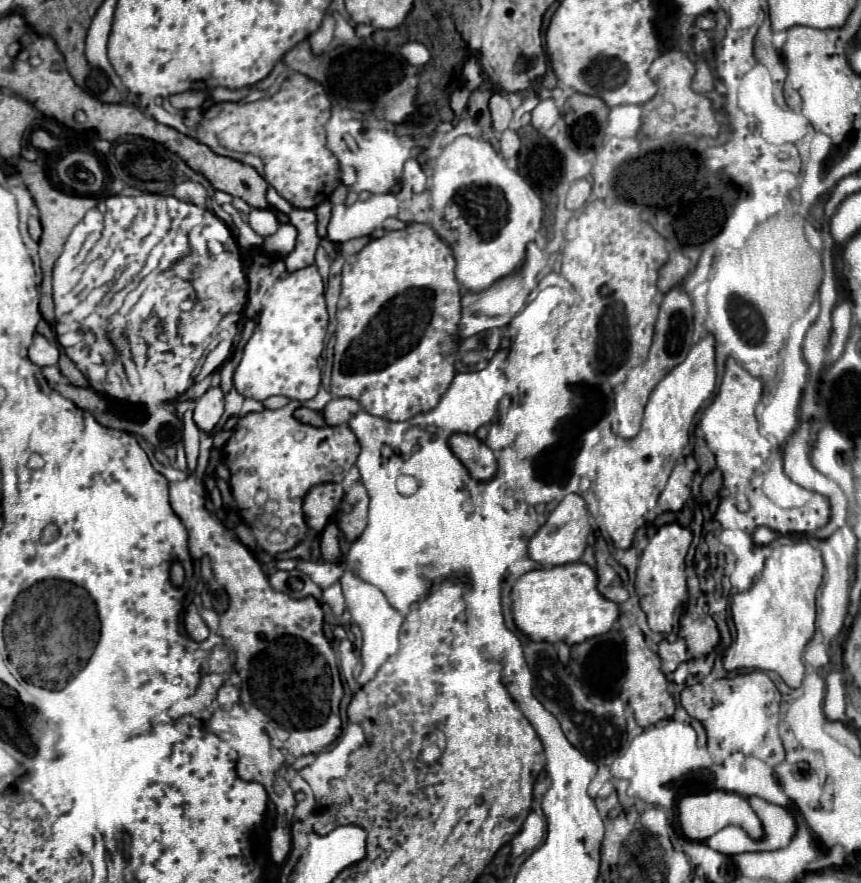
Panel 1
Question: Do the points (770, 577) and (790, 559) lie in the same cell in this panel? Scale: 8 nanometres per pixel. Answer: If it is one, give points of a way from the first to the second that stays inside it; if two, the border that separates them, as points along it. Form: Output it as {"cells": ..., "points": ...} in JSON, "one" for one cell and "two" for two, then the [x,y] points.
{"cells":"one","points":[[779,573]]}

